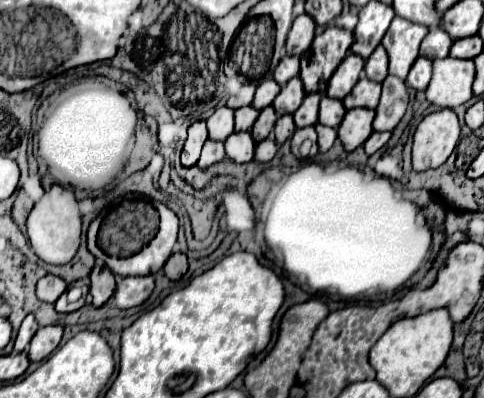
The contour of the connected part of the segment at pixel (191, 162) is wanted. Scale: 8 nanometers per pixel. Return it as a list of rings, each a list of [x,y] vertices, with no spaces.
[[[196,122],[188,128],[188,140],[186,140],[186,146],[182,152],[182,166],[186,166],[186,168],[196,166],[206,140],[208,140],[206,122]]]

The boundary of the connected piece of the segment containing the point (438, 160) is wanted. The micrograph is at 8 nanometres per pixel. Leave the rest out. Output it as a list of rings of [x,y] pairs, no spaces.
[[[444,108],[428,114],[414,132],[412,166],[414,170],[430,170],[442,166],[460,140],[460,120],[454,110]]]

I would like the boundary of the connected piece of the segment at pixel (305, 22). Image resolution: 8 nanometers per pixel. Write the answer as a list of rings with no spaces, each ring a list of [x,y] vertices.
[[[302,14],[294,20],[292,24],[292,30],[288,34],[288,42],[286,42],[286,52],[290,56],[300,56],[304,54],[310,46],[312,46],[312,40],[314,40],[314,28],[316,28],[316,22],[308,16],[308,14]]]

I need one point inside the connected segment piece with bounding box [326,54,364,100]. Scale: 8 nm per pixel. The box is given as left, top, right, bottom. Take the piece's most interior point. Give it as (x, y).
(348, 73)

